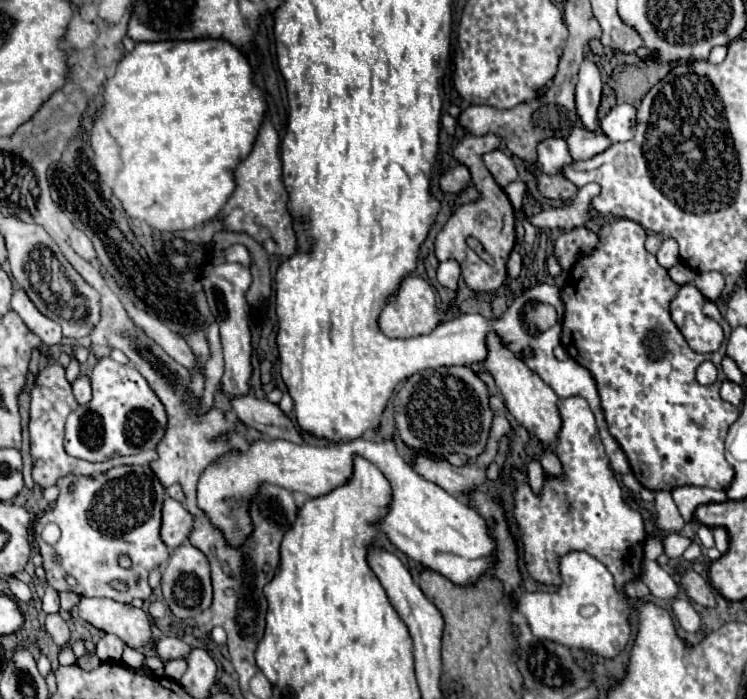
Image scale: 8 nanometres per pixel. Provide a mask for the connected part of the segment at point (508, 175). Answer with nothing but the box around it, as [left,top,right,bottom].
[483,150,515,188]

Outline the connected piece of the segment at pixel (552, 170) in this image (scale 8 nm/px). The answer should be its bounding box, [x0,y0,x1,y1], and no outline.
[537,138,573,174]

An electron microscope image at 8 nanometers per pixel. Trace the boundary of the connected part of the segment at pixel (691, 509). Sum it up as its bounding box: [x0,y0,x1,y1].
[673,486,727,522]

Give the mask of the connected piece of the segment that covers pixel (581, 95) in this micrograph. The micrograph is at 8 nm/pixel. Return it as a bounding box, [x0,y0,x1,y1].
[575,58,603,130]

